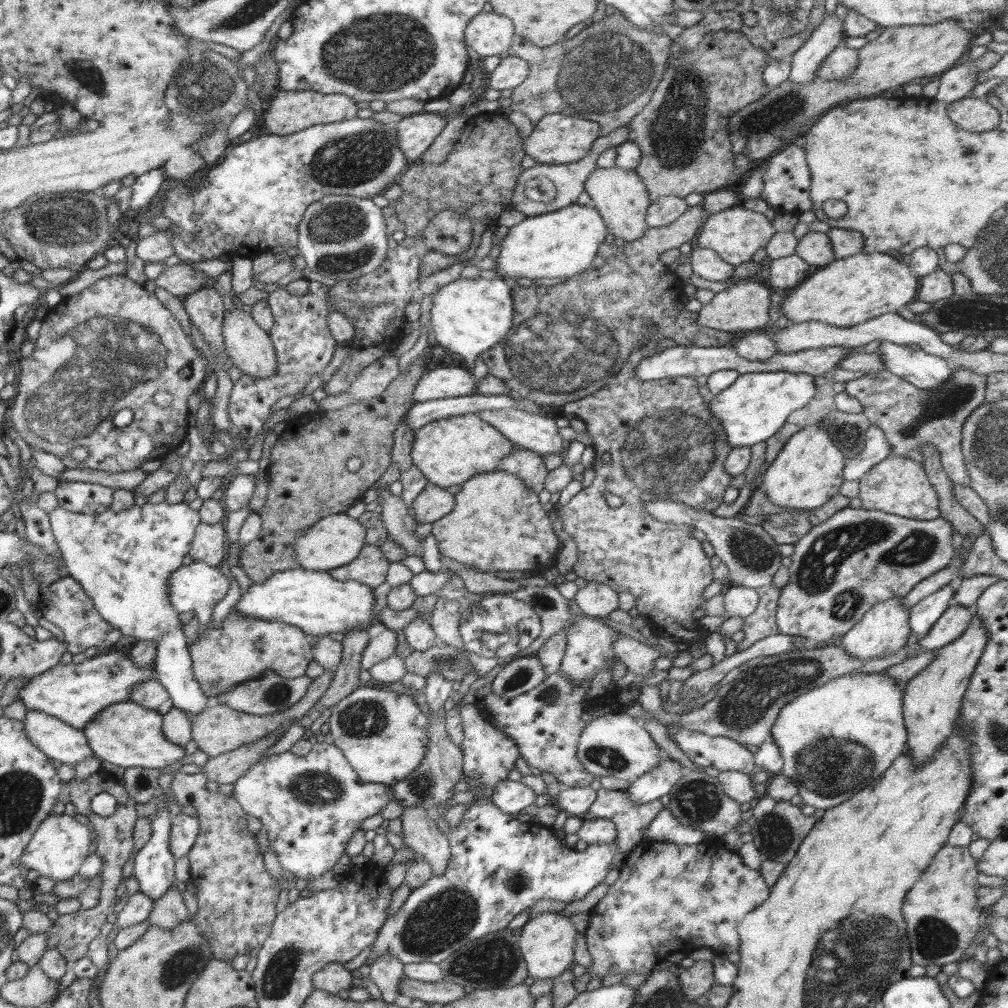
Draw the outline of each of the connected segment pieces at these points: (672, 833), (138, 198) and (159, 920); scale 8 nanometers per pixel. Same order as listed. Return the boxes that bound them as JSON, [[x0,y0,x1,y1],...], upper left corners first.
[[642,809,710,845],[130,169,168,211],[147,883,191,929]]

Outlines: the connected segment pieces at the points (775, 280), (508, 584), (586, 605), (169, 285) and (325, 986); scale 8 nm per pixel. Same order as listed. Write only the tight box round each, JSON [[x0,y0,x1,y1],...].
[[768,254,819,289],[440,556,522,595],[573,581,618,617],[154,263,214,298],[311,963,358,995]]

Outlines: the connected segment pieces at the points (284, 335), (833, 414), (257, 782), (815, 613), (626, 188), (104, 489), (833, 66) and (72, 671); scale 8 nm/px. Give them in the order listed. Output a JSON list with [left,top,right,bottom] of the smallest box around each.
[[229,287,337,439],[820,409,871,460],[231,742,393,882],[775,506,954,643],[585,166,651,243],[53,482,114,514],[816,45,858,80],[19,650,155,729]]

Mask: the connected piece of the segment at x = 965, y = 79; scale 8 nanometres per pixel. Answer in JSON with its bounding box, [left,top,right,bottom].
[934,51,1001,103]

